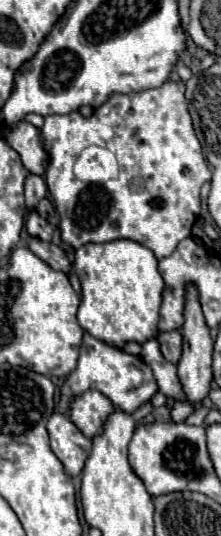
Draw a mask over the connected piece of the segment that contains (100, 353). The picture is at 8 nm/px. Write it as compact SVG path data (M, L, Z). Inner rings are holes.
M88 332L84 334L84 340L80 344L80 358L78 358L78 366L66 376L62 388L60 388L60 402L58 402L58 412L60 414L68 414L70 412L70 404L76 396L88 392L88 390L98 390L104 396L108 396L112 400L112 404L118 410L124 410L126 414L132 414L136 408L140 408L142 404L146 404L158 390L152 370L144 364L142 358L130 356L120 348L108 346L96 338L92 338Z

